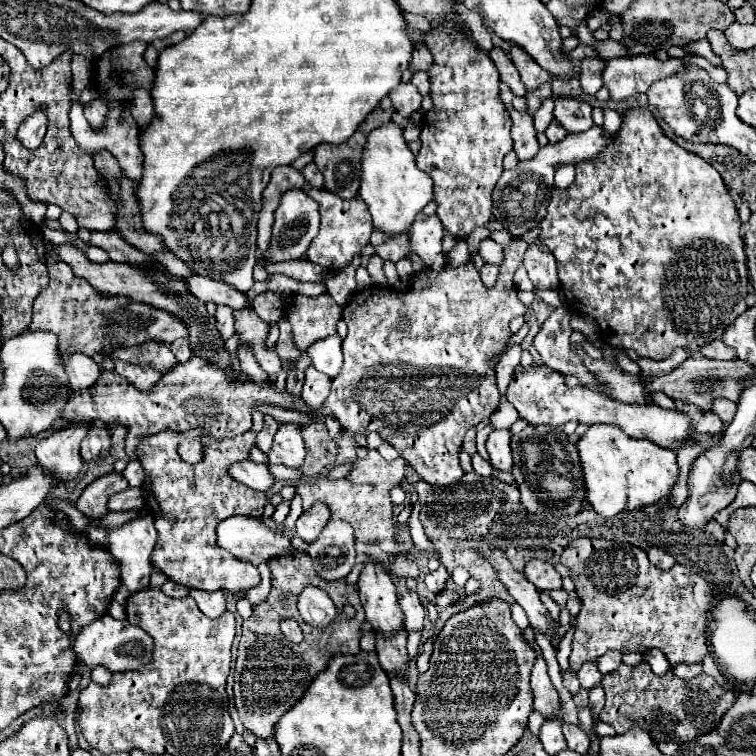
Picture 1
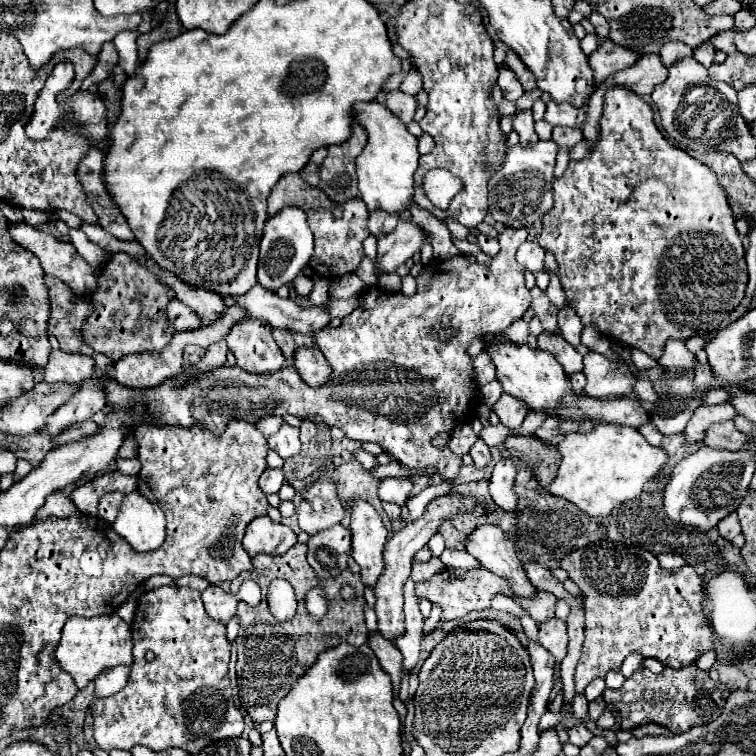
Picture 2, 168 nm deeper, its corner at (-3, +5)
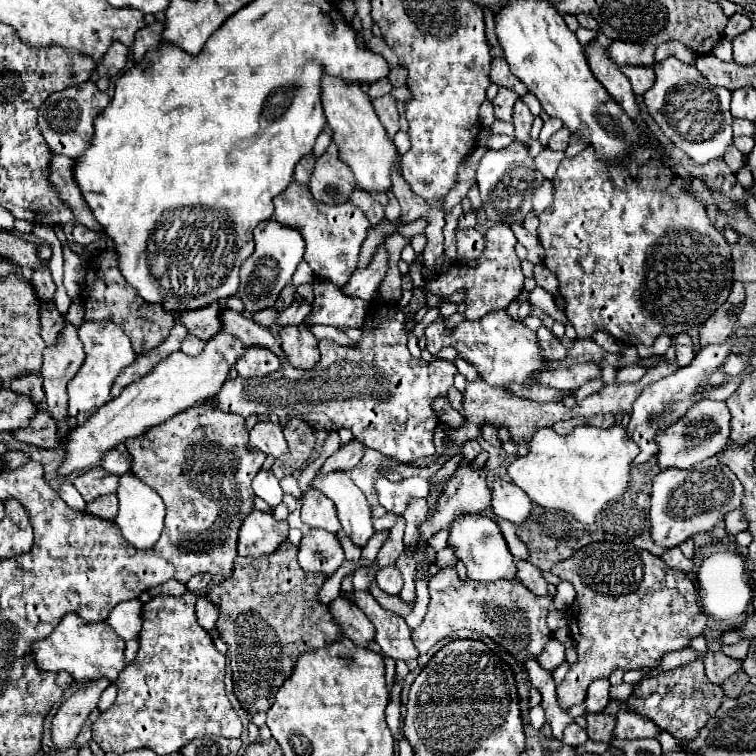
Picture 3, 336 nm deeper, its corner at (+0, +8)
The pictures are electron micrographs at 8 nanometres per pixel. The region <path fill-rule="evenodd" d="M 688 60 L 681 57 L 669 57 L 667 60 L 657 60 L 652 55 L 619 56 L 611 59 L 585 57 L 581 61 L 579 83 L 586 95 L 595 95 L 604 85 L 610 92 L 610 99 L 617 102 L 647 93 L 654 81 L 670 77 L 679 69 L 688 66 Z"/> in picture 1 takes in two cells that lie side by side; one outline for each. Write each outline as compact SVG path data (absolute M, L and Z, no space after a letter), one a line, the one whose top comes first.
M654 54L619 56L604 60L604 72L601 72L601 78L604 86L610 92L610 99L617 102L647 93L654 81L670 77L688 65L688 60L681 57L670 56L667 60L657 60Z
M585 57L581 61L578 80L584 94L593 96L602 88L601 72L604 72L604 58Z

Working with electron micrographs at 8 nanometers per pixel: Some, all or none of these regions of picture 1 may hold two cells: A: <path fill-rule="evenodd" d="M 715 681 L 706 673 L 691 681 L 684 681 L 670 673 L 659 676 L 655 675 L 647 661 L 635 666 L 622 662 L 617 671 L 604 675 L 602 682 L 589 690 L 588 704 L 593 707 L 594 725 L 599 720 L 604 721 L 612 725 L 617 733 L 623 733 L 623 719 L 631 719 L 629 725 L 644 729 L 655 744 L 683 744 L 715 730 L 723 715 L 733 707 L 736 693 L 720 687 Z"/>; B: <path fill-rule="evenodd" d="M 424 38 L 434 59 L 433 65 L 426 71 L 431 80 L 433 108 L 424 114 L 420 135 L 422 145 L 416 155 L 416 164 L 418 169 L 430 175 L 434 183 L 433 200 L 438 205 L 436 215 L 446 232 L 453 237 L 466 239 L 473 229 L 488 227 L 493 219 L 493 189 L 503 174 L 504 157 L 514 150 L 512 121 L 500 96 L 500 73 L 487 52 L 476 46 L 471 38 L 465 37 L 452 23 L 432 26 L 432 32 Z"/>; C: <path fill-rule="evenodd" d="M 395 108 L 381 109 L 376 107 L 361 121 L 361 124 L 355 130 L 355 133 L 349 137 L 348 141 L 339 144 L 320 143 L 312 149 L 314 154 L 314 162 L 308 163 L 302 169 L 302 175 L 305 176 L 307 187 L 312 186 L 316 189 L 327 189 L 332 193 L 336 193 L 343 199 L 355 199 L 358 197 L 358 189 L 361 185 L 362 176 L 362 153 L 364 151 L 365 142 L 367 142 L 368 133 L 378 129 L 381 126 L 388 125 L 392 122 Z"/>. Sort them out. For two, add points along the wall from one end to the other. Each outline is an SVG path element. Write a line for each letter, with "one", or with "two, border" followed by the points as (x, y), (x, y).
A: two, border (602, 682), (604, 704), (598, 713), (600, 719)
B: one
C: two, border (314, 162), (322, 174), (324, 188)

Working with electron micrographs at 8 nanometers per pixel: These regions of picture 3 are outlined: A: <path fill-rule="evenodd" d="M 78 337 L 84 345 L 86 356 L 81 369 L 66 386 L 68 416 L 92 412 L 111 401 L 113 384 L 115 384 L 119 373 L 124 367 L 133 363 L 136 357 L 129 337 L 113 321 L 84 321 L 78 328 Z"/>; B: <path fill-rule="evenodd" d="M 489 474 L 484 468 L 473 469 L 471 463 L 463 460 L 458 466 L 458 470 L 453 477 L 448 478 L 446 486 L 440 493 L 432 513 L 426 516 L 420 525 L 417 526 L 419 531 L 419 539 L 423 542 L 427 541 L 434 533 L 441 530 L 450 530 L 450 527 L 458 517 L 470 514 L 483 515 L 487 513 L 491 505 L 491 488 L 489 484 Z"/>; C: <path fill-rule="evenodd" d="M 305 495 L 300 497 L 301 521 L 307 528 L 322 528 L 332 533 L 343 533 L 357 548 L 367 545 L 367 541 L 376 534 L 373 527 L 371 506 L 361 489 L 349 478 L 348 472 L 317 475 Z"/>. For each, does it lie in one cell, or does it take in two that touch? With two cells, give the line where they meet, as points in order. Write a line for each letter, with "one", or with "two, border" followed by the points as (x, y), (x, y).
A: one
B: one
C: two, border (312, 486), (332, 501), (336, 510), (337, 520), (340, 523), (341, 532)

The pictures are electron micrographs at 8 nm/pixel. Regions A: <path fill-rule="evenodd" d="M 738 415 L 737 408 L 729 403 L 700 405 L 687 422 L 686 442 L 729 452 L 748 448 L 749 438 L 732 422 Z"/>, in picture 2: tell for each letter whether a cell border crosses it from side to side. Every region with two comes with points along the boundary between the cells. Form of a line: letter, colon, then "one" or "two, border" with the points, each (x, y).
A: two, border (731, 421), (726, 420), (715, 423), (705, 433), (704, 443)

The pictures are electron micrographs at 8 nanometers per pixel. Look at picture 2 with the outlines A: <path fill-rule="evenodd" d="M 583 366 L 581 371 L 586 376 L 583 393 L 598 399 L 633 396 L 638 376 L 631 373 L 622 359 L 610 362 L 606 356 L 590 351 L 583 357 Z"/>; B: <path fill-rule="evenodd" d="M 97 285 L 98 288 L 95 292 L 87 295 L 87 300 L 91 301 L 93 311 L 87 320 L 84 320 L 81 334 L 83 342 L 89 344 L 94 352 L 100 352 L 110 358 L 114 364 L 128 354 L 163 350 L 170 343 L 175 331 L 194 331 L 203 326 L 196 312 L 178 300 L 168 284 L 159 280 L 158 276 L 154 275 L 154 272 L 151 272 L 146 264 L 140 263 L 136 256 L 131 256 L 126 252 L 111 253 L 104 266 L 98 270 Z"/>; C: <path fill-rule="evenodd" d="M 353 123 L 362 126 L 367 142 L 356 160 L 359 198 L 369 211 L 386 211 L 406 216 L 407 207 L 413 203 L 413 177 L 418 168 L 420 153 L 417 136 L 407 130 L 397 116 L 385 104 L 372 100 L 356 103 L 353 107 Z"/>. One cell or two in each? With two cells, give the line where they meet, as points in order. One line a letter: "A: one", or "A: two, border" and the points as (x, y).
A: one
B: two, border (174, 296), (167, 303), (166, 314), (175, 330)
C: one

